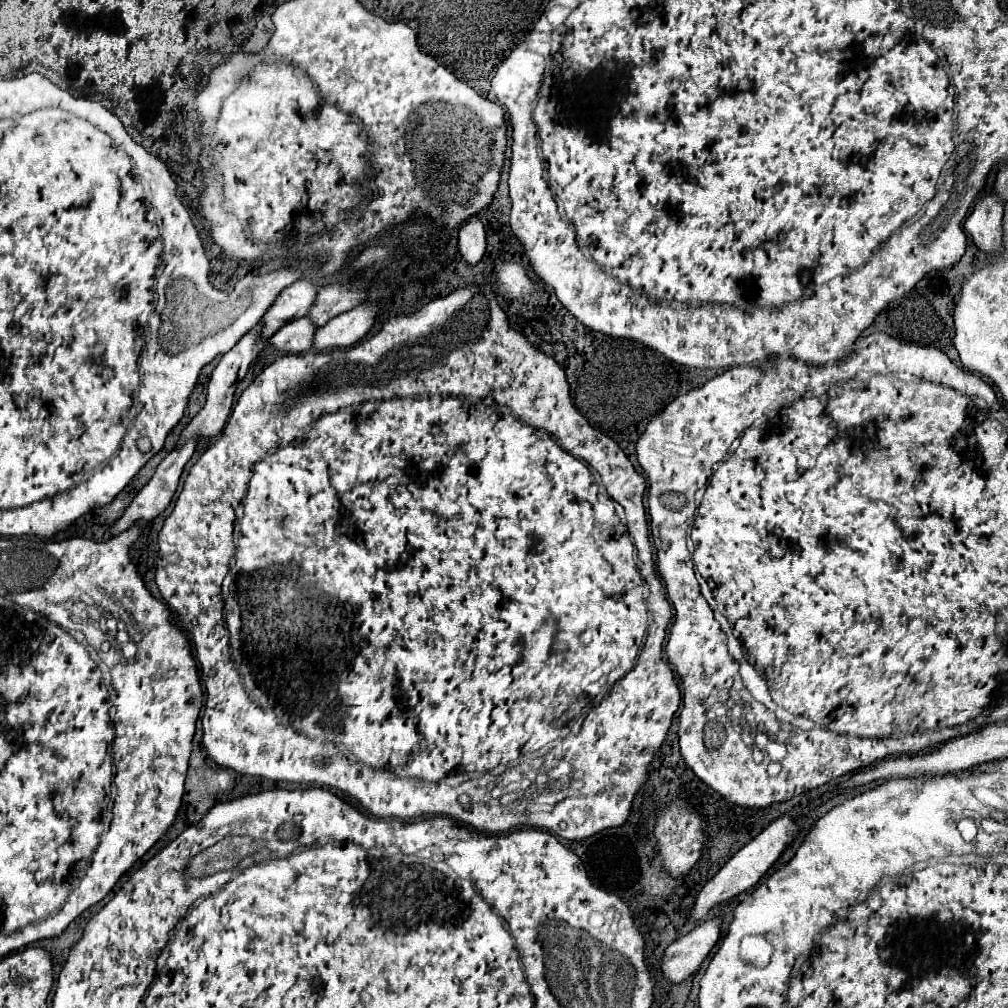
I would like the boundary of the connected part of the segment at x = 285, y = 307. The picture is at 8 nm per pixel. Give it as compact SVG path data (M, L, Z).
M297 280L291 286L287 286L261 318L263 322L263 328L259 332L261 340L271 338L275 330L281 328L283 324L305 316L315 300L315 294L317 286L307 280Z

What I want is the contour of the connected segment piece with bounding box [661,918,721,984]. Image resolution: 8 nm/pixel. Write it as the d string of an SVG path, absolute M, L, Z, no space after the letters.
M721 918L705 920L697 924L689 934L679 936L665 948L661 960L661 974L671 984L679 984L697 974L701 962L709 956L719 940Z

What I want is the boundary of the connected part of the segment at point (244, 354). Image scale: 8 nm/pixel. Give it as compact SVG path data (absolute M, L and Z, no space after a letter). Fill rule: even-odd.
M255 326L251 332L247 332L247 334L221 358L221 362L217 364L217 368L213 370L211 380L209 380L207 404L205 404L205 406L199 410L199 414L185 426L183 434L181 434L179 440L177 440L177 446L185 444L185 442L191 440L191 438L199 438L199 440L201 440L201 438L215 438L215 436L221 434L221 430L223 430L223 426L225 426L225 422L227 422L227 416L229 416L229 412L231 412L231 404L233 404L233 394L235 394L237 382L247 374L251 362L253 362L253 360L259 356L259 352L261 352L263 348L267 348L267 346L269 346L269 342L261 342L261 340L257 338L257 326Z

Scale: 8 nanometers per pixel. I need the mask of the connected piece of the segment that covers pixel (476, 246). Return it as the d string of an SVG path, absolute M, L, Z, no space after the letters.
M469 218L459 230L459 252L469 266L481 262L485 254L485 230L479 218Z

